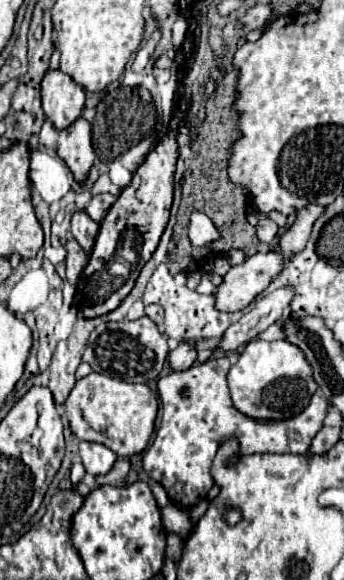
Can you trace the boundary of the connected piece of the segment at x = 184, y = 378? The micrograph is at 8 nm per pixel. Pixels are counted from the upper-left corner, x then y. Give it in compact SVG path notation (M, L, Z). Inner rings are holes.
M212 357L206 363L196 363L186 371L172 371L158 381L158 393L164 413L160 429L156 431L156 439L144 453L142 461L146 473L166 489L170 501L176 507L194 507L208 495L214 485L210 463L216 455L216 449L228 435L234 435L240 441L240 447L252 447L252 453L306 453L312 445L314 435L324 425L324 417L328 411L326 401L316 395L298 417L288 421L272 423L244 417L232 405L226 383L228 369L228 357ZM182 387L188 387L186 395L180 393ZM296 433L300 433L300 439L294 437Z

